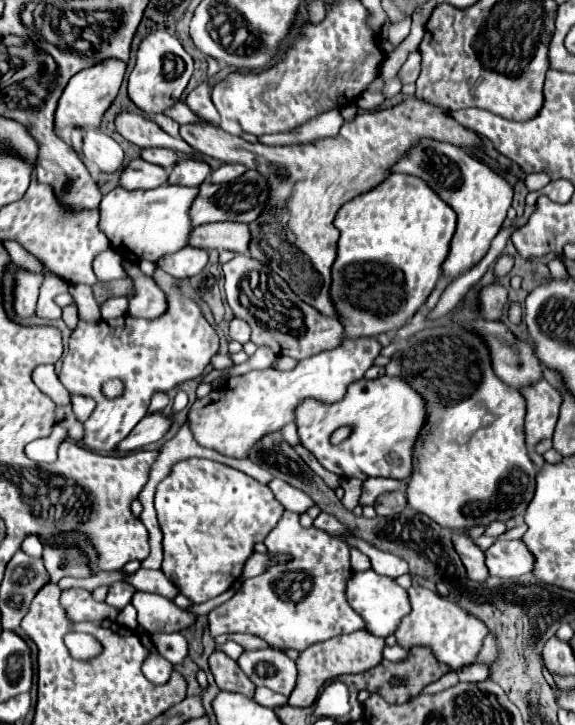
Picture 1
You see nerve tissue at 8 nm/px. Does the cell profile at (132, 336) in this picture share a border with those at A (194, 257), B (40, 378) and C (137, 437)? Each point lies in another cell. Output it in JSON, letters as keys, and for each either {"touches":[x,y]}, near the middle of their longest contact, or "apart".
{"A":{"touches":[169,273]},"B":{"touches":[63,385]},"C":{"touches":[129,433]}}

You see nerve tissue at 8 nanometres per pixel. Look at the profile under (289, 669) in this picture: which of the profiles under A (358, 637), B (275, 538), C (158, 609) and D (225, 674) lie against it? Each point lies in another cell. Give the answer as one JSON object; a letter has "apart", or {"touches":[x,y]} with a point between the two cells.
{"A":{"touches":[296,677]},"B":{"touches":[276,648]},"C":"apart","D":{"touches":[246,673]}}

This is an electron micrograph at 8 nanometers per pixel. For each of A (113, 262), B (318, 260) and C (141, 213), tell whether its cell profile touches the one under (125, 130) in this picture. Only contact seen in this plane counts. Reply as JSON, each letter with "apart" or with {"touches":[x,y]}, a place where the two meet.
{"A":"apart","B":{"touches":[188,144]},"C":"apart"}

